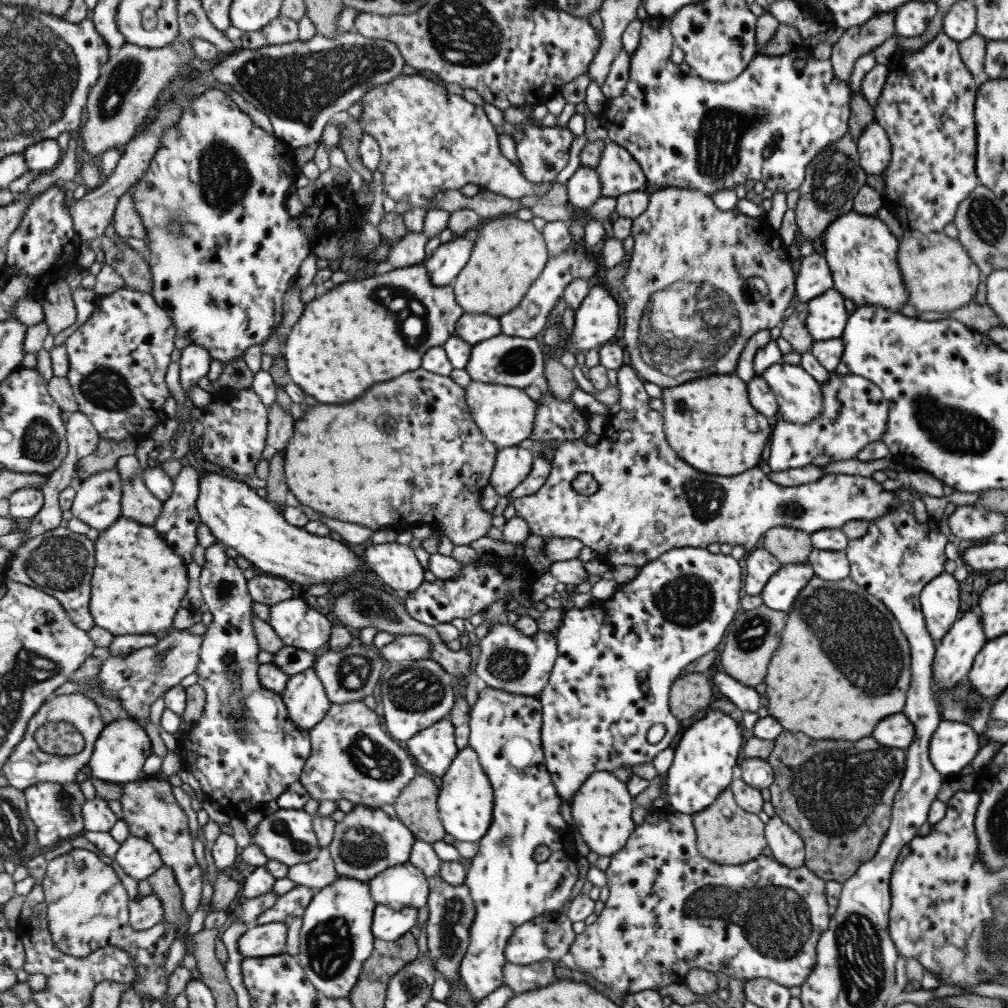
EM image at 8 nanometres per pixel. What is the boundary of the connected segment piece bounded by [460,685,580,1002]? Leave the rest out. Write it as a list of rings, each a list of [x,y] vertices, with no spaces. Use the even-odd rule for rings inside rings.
[[[480,685],[478,698],[472,706],[470,745],[480,755],[481,764],[492,782],[496,806],[492,829],[479,842],[479,853],[471,859],[468,868],[465,884],[475,901],[477,916],[471,927],[471,945],[460,966],[462,981],[477,1002],[483,1001],[494,990],[506,984],[504,968],[508,963],[507,950],[518,925],[541,915],[555,913],[563,906],[567,908],[573,886],[579,880],[579,852],[575,846],[573,830],[561,816],[562,796],[559,796],[555,788],[556,783],[553,782],[546,763],[542,741],[543,725],[544,706],[539,696],[513,694]],[[539,846],[546,846],[551,851],[546,861],[537,862],[533,858]]]

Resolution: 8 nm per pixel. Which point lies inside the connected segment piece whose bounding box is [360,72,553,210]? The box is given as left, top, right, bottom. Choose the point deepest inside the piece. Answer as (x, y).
(431, 140)

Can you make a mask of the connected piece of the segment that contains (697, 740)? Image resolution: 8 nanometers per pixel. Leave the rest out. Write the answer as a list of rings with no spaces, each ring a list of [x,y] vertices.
[[[710,708],[683,730],[666,774],[666,799],[668,811],[697,814],[711,806],[717,795],[730,786],[731,768],[737,764],[743,738],[739,725],[728,715]]]

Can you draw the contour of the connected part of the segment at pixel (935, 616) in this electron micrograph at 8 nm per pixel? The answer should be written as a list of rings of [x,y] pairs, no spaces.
[[[941,573],[919,593],[921,613],[933,640],[943,638],[949,627],[959,616],[959,585],[951,573]]]

